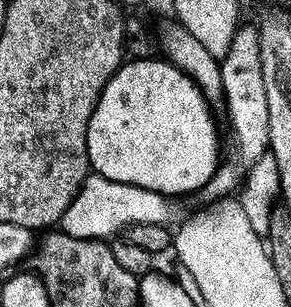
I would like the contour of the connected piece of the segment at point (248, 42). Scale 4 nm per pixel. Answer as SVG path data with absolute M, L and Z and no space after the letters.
M242 23L235 30L230 50L220 61L224 107L227 106L239 162L244 168L255 166L270 149L269 104L266 99L264 70L261 64L260 34L256 23Z

